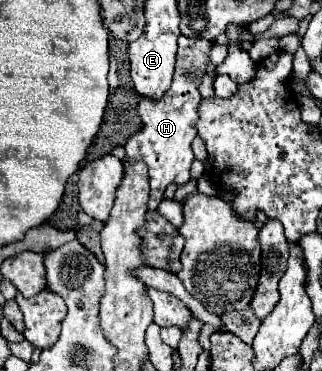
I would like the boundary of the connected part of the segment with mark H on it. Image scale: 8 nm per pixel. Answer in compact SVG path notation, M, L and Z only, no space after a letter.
M180 36L178 38L178 54L176 54L176 70L174 70L174 80L172 86L168 88L168 92L162 96L162 100L154 102L150 98L142 98L138 104L138 116L142 120L142 128L140 132L136 132L134 136L128 138L128 142L124 144L126 150L126 158L128 160L144 160L148 166L148 176L150 176L150 202L148 202L148 210L156 210L162 194L166 190L168 184L186 184L190 180L190 164L194 160L190 142L196 138L196 122L198 122L198 102L200 102L200 92L198 92L198 84L206 72L206 64L210 62L208 54L210 54L212 44L206 40L194 40L194 38L186 38Z

